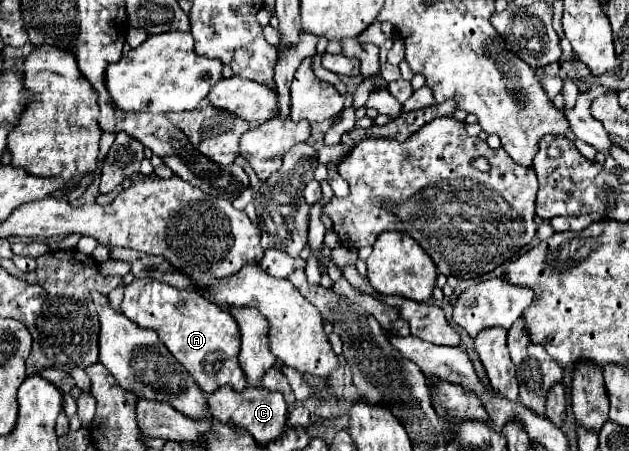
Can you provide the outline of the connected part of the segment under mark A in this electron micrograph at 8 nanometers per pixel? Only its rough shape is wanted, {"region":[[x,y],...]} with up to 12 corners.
{"region":[[125,287],[153,329],[205,393],[247,387],[233,315],[195,289]]}

